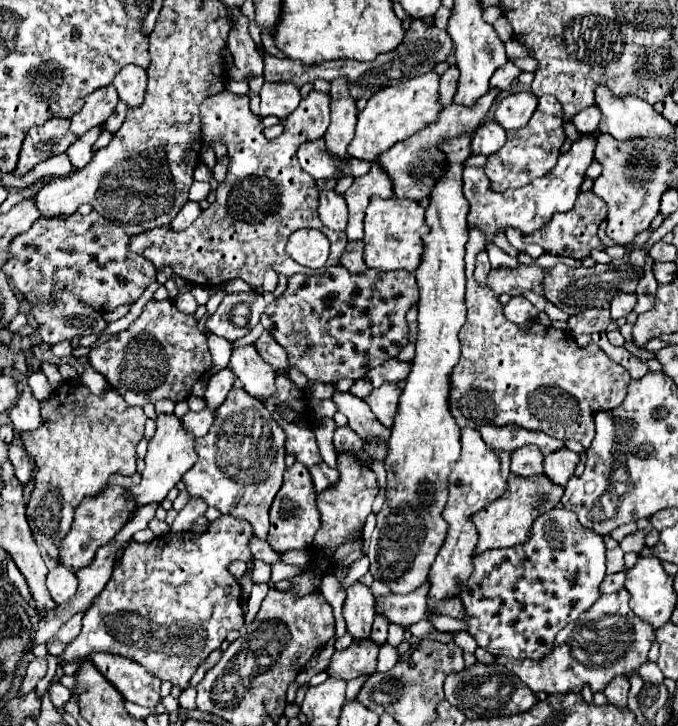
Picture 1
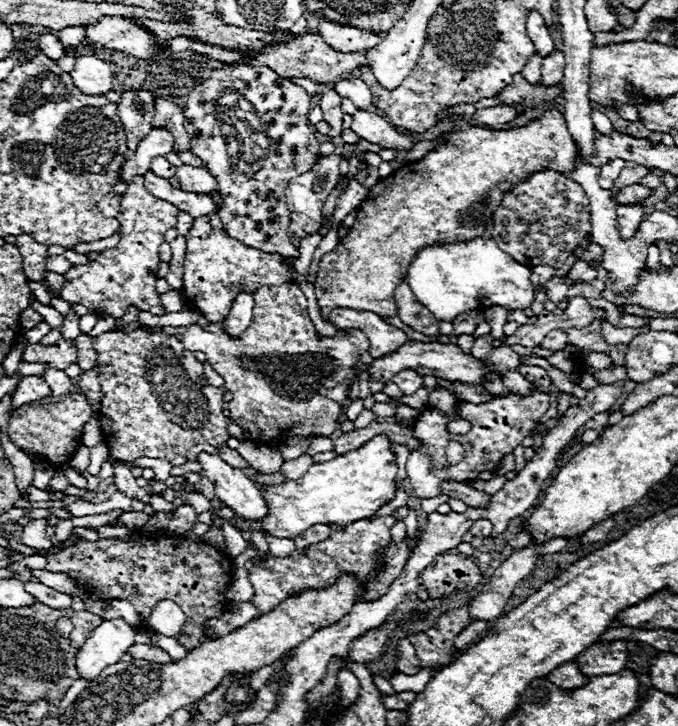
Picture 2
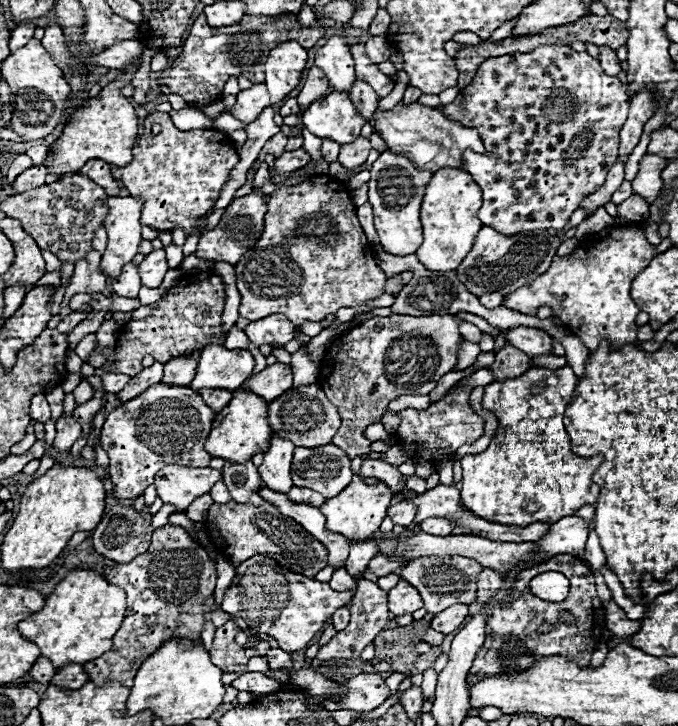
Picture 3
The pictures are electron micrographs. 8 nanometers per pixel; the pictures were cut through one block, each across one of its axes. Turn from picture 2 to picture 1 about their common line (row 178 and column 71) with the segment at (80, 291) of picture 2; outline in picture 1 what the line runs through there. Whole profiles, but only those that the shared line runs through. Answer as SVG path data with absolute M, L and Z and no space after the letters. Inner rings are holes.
M54 118L38 128L32 128L24 138L20 158L18 158L18 168L14 170L14 174L16 176L28 174L36 164L66 152L66 148L74 140L76 136L70 132L68 120L62 118Z

